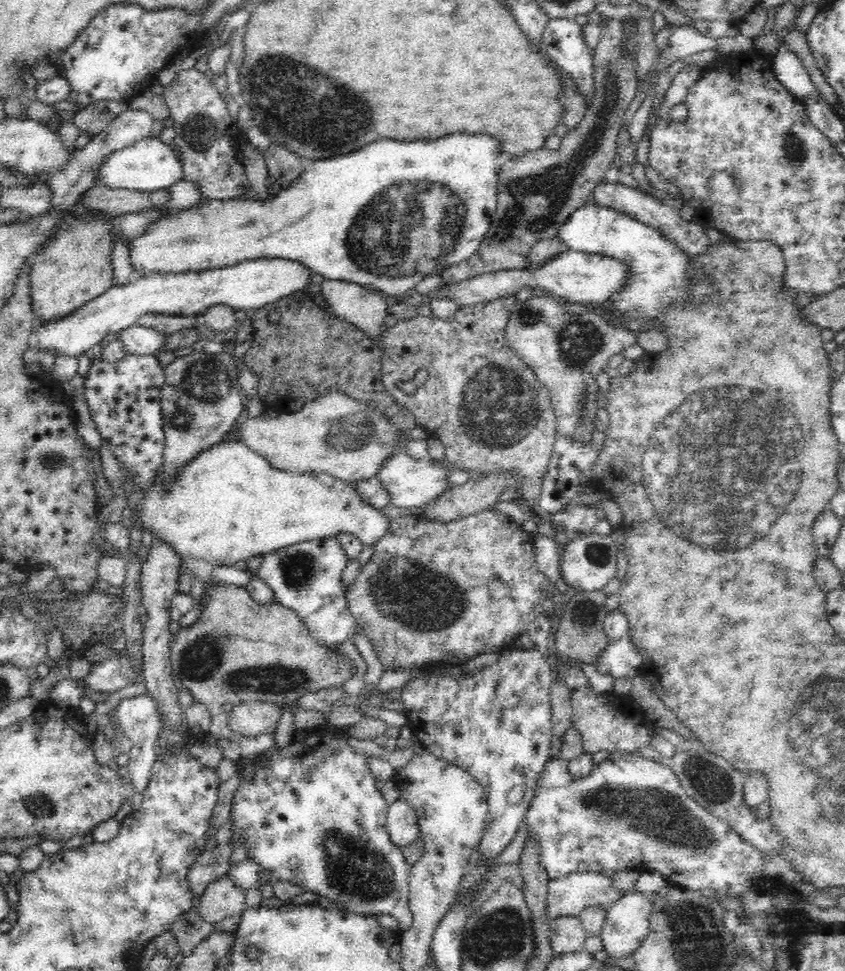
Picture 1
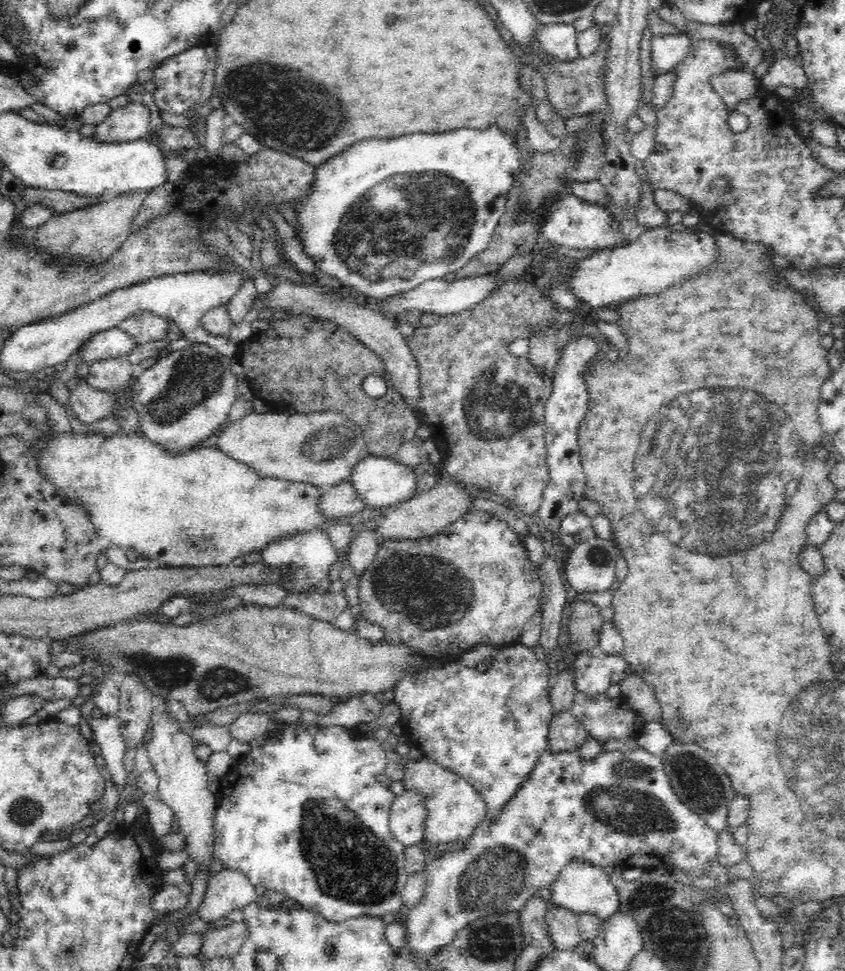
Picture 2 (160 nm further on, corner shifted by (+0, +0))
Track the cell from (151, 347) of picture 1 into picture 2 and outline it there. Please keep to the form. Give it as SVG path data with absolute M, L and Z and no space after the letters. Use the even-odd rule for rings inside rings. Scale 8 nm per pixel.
M114 328L97 335L88 344L84 344L82 350L78 350L76 354L80 356L81 362L90 365L96 359L127 356L139 345L141 344L138 344L133 334L129 334L120 328Z

